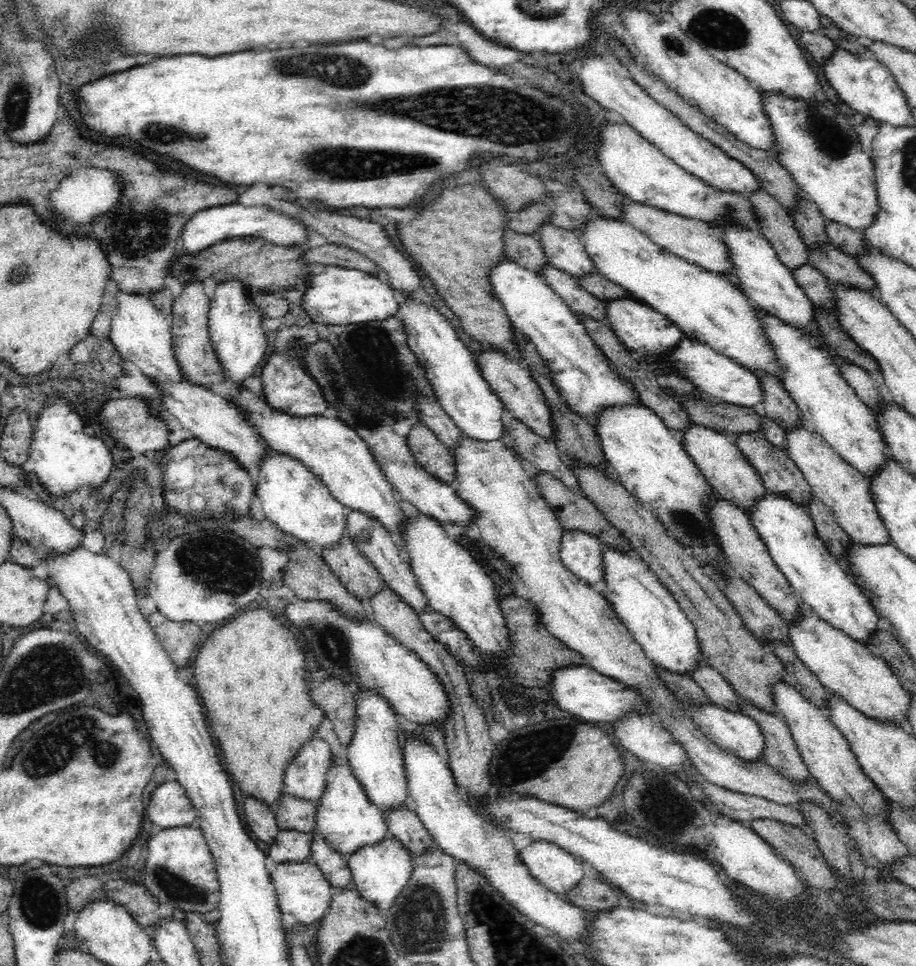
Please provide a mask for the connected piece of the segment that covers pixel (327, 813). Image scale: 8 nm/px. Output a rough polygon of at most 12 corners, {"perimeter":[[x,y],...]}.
{"perimeter":[[332,752],[315,831],[352,855],[382,841],[387,818],[348,757]]}

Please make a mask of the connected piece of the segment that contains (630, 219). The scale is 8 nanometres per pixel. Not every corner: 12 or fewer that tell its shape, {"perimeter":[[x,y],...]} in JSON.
{"perimeter":[[626,200],[625,221],[711,273],[734,274],[718,227]]}

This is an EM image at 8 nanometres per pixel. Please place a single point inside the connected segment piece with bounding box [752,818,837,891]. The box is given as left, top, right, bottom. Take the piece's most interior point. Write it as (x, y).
(795, 845)

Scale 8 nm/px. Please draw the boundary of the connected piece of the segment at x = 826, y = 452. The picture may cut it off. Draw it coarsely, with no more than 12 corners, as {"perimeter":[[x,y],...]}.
{"perimeter":[[763,433],[786,451],[854,544],[887,545],[864,479],[819,434]]}

